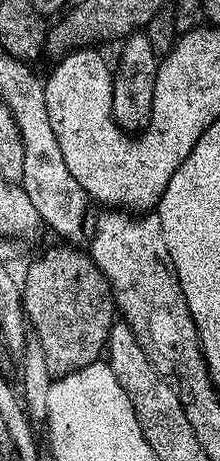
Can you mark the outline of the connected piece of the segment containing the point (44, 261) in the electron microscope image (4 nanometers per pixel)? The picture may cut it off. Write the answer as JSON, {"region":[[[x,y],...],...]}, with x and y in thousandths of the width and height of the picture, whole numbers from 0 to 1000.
{"region":[[[259,527],[259,538],[218,538],[127,581],[91,629],[91,657],[109,666],[109,685],[141,718],[182,738],[209,792],[241,818],[295,816],[373,794],[441,787],[477,770],[491,727],[536,679],[527,657],[509,653],[509,623],[455,590],[414,553],[359,547],[359,536],[305,527]]]}

